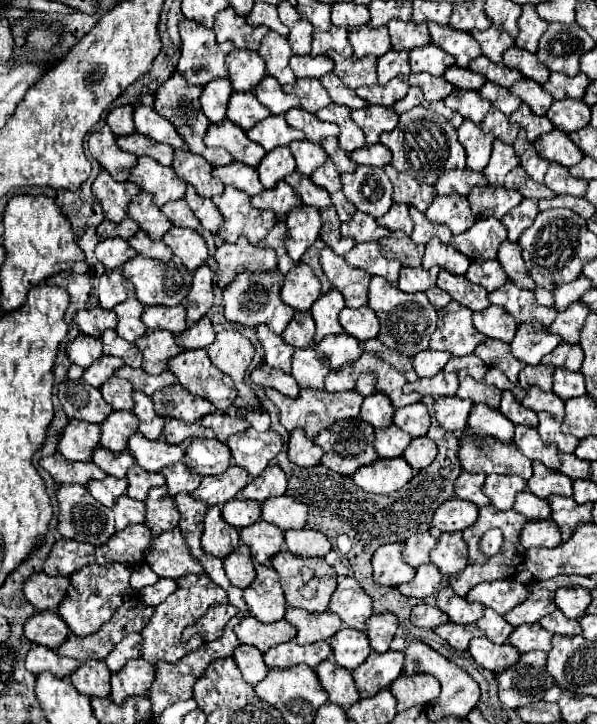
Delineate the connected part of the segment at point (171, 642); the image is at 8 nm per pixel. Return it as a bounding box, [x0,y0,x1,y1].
[141,573,227,663]

